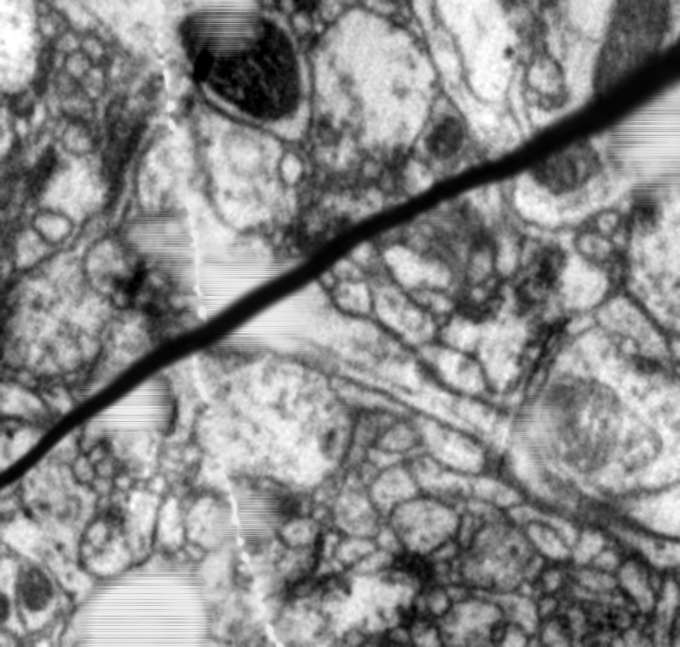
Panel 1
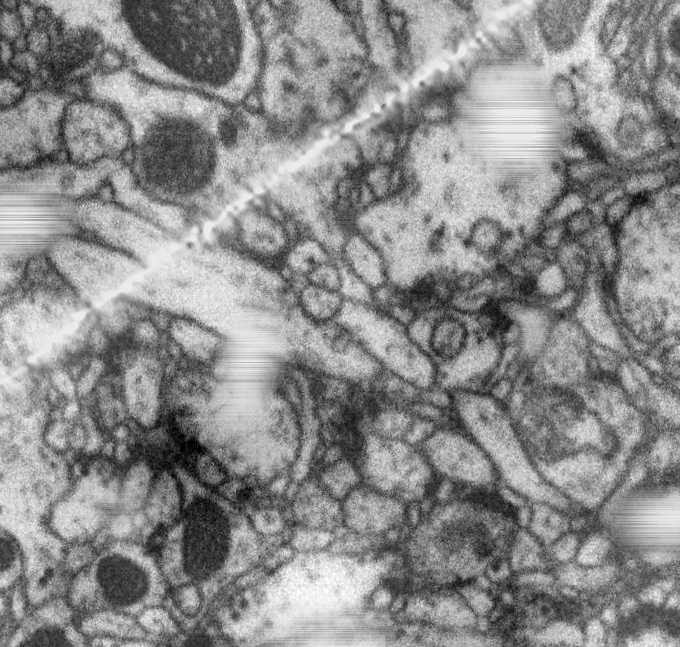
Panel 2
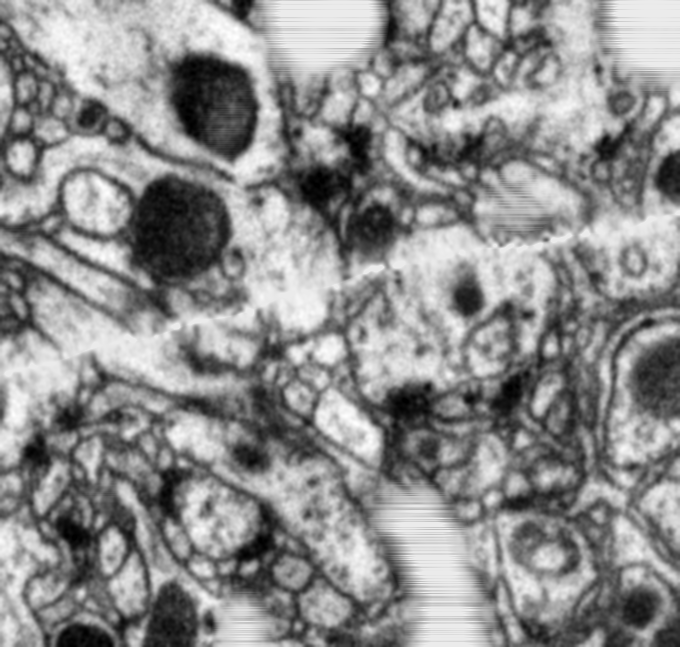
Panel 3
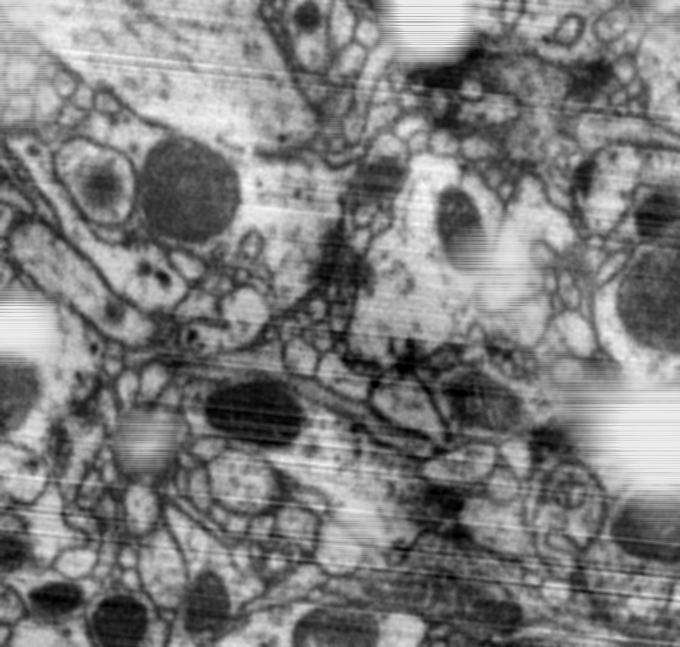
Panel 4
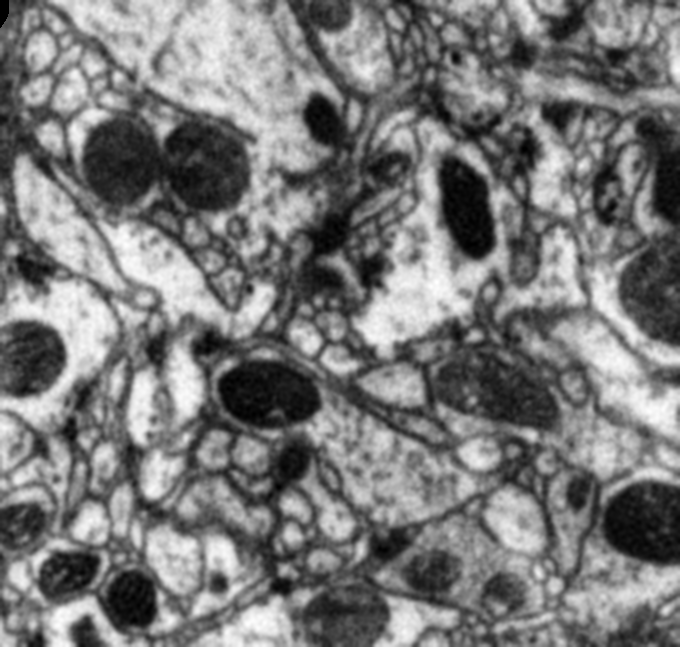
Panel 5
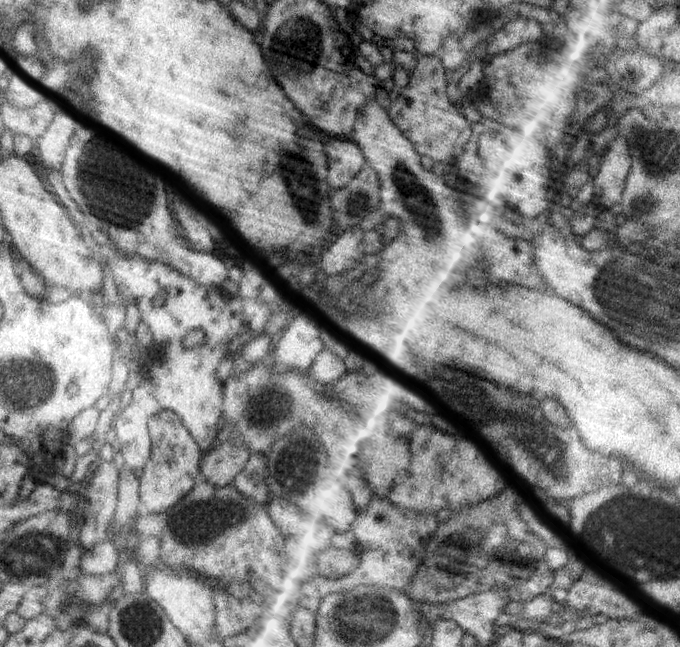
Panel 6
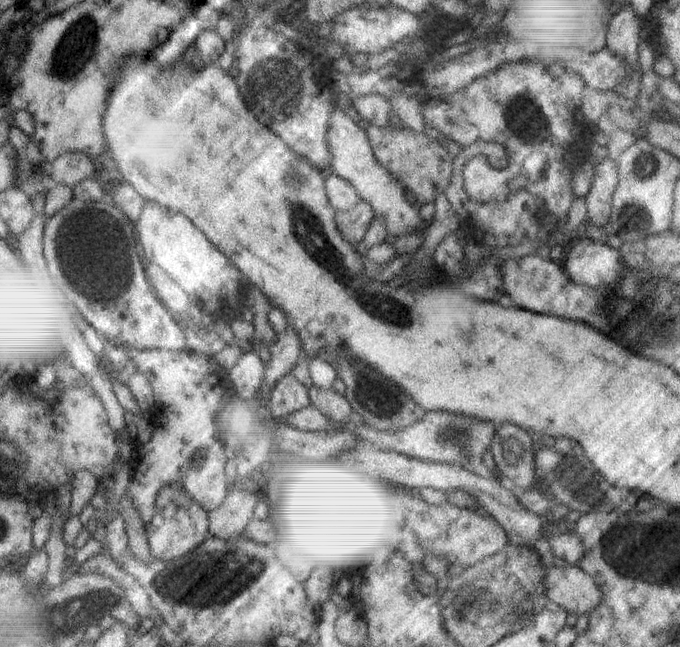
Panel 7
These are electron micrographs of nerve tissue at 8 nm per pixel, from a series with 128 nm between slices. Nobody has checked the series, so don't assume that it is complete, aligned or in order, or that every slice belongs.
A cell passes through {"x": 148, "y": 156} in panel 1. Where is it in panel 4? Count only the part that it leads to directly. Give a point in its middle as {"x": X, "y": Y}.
{"x": 102, "y": 186}

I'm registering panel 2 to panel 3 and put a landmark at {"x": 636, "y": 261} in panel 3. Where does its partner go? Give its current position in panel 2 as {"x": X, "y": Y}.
{"x": 635, "y": 133}

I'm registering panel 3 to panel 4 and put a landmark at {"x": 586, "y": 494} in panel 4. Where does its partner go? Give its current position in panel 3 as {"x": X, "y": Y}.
{"x": 566, "y": 560}

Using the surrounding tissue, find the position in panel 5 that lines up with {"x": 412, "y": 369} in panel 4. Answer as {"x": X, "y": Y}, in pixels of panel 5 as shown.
{"x": 422, "y": 355}

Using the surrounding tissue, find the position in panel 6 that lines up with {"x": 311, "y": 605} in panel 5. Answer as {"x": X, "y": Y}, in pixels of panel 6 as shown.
{"x": 317, "y": 608}

